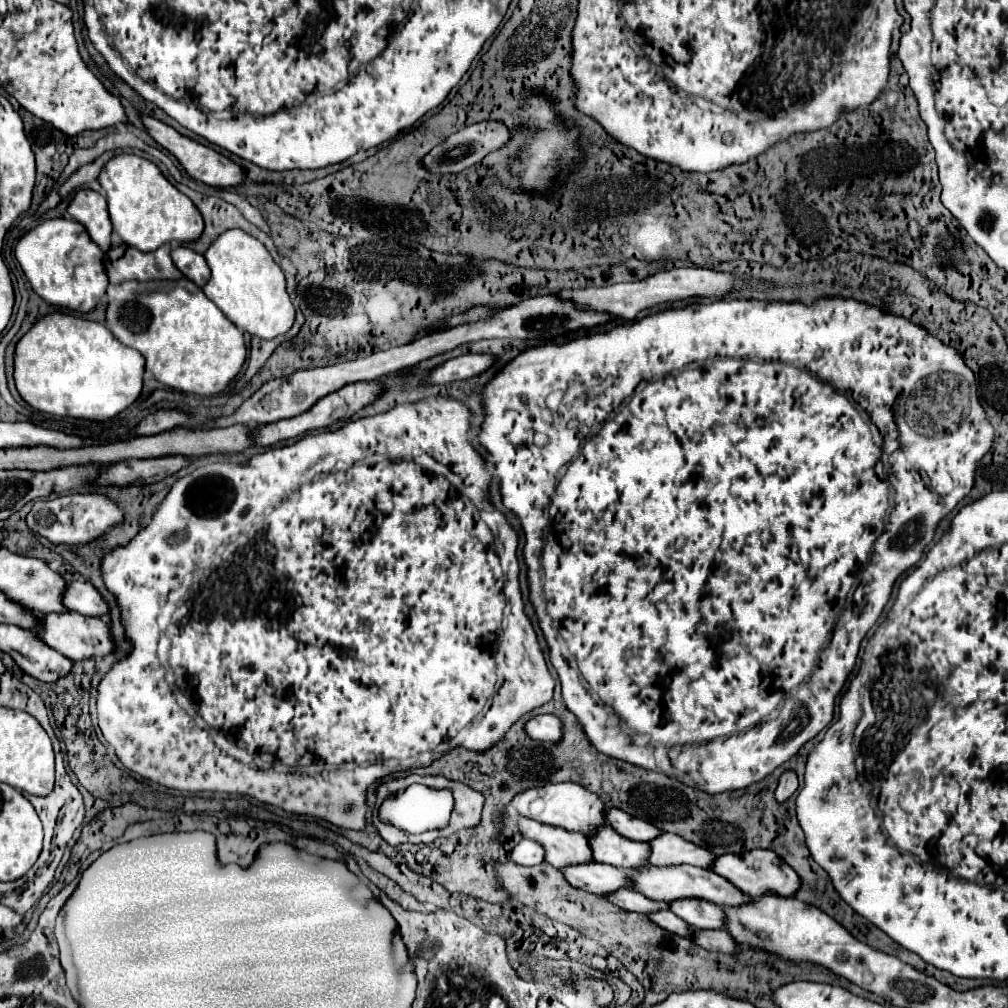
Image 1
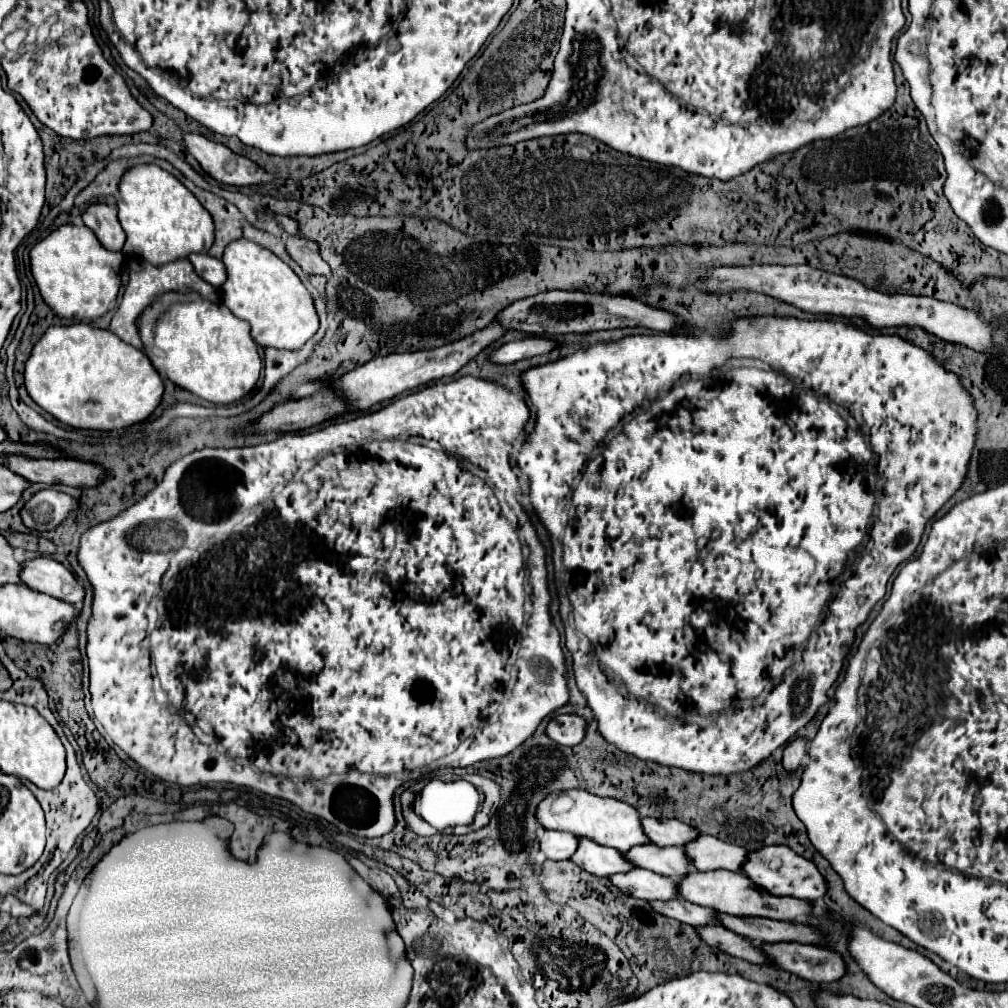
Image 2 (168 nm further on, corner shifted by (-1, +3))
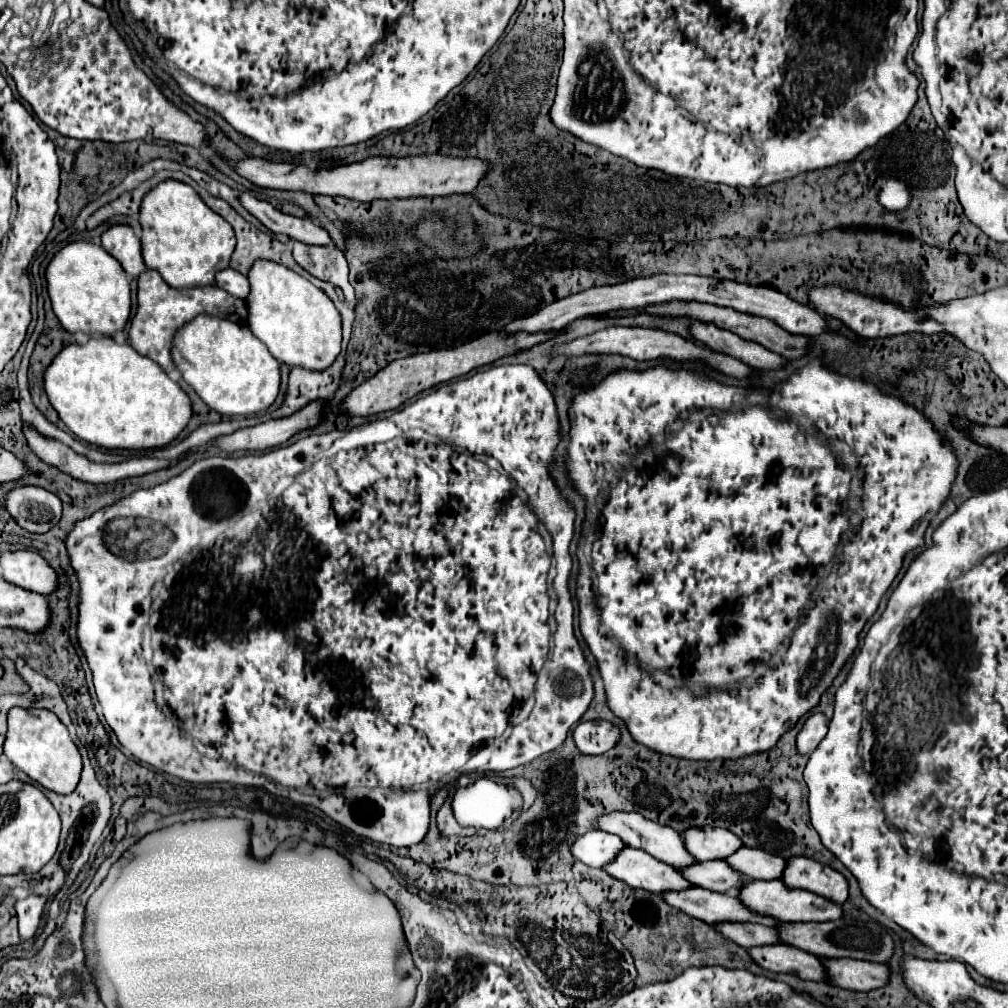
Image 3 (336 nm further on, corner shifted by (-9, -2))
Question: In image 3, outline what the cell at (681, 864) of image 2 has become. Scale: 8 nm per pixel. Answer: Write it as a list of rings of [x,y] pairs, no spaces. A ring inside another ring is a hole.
[[[703,861],[703,863],[693,863],[687,867],[681,867],[679,873],[697,887],[705,887],[709,891],[725,893],[729,889],[739,889],[743,883],[743,877],[729,869],[725,861]]]

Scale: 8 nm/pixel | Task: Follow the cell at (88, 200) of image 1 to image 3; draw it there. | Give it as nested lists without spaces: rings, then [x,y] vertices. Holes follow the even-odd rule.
[[[113,225],[101,235],[101,245],[113,255],[129,275],[139,275],[145,269],[141,245],[131,225]]]

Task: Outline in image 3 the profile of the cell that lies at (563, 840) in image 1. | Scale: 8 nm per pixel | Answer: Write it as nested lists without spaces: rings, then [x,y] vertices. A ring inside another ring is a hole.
[[[631,847],[621,849],[621,853],[617,853],[617,857],[605,863],[601,869],[611,877],[627,883],[629,887],[645,889],[651,893],[661,893],[669,889],[679,891],[691,887],[691,883],[685,881],[677,869],[657,861],[641,849]]]

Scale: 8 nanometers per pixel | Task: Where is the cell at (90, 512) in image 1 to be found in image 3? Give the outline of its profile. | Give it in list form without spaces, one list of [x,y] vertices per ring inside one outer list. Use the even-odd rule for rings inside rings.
[[[31,485],[9,491],[7,509],[13,519],[31,533],[47,533],[59,523],[63,513],[63,505],[57,495]]]

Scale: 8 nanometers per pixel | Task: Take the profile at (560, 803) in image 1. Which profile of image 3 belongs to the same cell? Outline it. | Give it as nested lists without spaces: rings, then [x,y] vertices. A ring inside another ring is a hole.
[[[613,811],[609,815],[601,815],[597,819],[597,829],[605,831],[605,833],[613,833],[617,837],[621,837],[621,841],[627,845],[627,847],[633,847],[633,849],[641,849],[641,851],[647,851],[649,855],[653,855],[655,859],[667,863],[667,865],[673,865],[673,867],[685,867],[685,865],[691,865],[695,863],[693,857],[689,857],[689,853],[685,851],[685,845],[681,841],[681,833],[671,829],[671,827],[665,827],[665,825],[659,825],[655,821],[649,821],[647,817],[643,817],[641,813],[623,813],[623,811]]]

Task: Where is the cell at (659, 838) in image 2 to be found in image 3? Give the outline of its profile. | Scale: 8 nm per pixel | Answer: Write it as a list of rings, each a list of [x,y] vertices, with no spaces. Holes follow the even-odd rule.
[[[689,827],[683,831],[683,843],[685,849],[697,859],[697,861],[709,861],[709,859],[725,859],[731,853],[735,853],[737,847],[741,847],[741,841],[737,835],[727,833],[719,827]]]

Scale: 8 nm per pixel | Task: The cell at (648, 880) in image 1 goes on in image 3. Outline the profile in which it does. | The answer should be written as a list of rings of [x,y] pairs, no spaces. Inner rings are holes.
[[[745,881],[739,889],[739,901],[751,911],[765,917],[773,917],[783,923],[803,923],[803,921],[835,921],[841,917],[841,907],[817,897],[815,893],[801,889],[785,889],[781,881]]]

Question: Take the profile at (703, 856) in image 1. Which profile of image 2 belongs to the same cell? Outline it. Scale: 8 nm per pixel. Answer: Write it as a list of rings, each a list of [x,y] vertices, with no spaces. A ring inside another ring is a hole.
[[[701,836],[695,842],[689,842],[685,846],[687,856],[693,860],[693,866],[701,872],[705,870],[733,870],[741,872],[741,864],[747,860],[747,850],[723,840],[717,840],[713,836]]]

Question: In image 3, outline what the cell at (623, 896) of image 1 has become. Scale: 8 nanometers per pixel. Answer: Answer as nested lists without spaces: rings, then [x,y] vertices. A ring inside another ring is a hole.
[[[719,921],[713,925],[717,933],[721,933],[725,939],[731,939],[733,943],[741,947],[755,947],[755,945],[775,945],[777,933],[773,933],[771,927],[765,927],[761,923],[739,923],[739,921]]]

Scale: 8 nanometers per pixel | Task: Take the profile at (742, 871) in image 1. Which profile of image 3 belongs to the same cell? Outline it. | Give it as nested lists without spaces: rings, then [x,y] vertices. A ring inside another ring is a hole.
[[[789,857],[781,881],[789,889],[805,889],[815,895],[827,897],[829,901],[841,905],[847,899],[847,881],[841,873],[827,865],[821,865],[809,857]]]

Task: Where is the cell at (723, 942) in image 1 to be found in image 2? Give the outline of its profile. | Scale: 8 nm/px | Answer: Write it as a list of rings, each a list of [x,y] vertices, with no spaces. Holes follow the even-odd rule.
[[[779,942],[779,944],[759,944],[763,952],[783,970],[797,974],[803,980],[825,984],[841,980],[847,972],[847,964],[839,952],[829,948]]]

